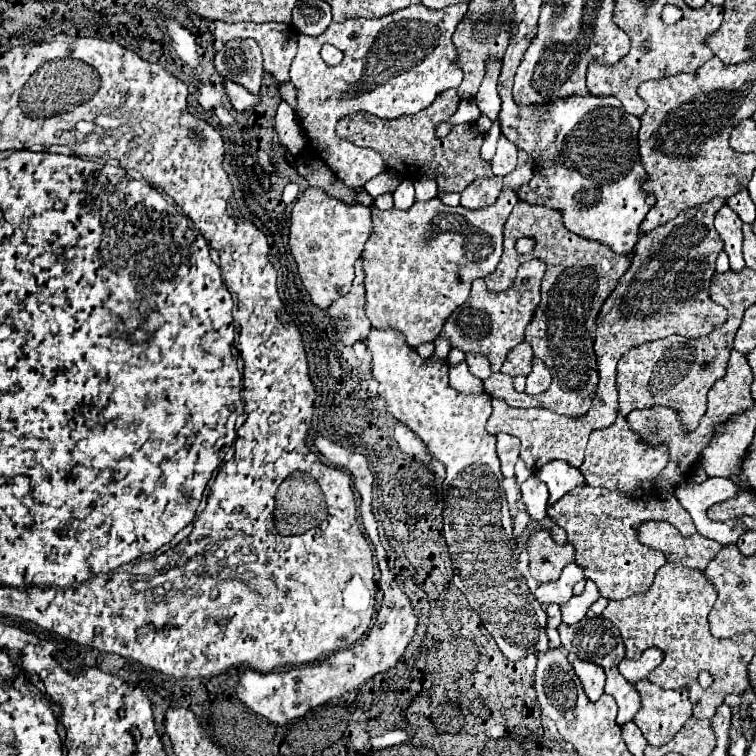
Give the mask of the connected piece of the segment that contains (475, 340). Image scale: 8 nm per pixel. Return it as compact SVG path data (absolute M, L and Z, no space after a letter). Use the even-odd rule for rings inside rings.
M527 261L519 267L513 285L501 293L489 291L483 279L475 279L469 299L447 319L443 333L439 337L449 339L453 347L459 347L463 353L467 353L465 363L469 365L469 371L475 377L485 381L491 375L491 371L497 373L509 351L523 341L523 331L531 321L535 307L539 305L539 287L543 273L545 273L543 261ZM489 363L491 363L491 371L489 371Z

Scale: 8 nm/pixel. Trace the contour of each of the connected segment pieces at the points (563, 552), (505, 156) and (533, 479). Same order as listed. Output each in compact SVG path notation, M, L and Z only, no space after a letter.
M547 529L533 533L527 541L529 549L529 571L539 583L557 581L563 567L573 563L575 549L567 545L557 545Z
M505 137L499 139L497 153L491 165L493 165L493 173L499 177L505 177L515 169L515 145L511 145L511 141L507 141Z
M531 475L527 481L521 483L521 495L523 495L523 501L527 505L531 519L541 521L541 517L545 517L547 497L549 497L545 483L541 483L537 475Z

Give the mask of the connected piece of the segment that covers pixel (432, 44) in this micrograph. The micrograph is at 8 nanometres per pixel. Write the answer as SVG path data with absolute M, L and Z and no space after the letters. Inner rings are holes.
M413 5L381 19L331 23L327 33L319 37L299 35L299 51L291 63L291 83L297 89L295 113L317 155L349 189L361 189L387 165L377 151L337 139L337 121L353 113L371 113L379 119L409 117L429 107L439 93L457 89L463 71L457 65L457 49L451 37L465 13L467 5L449 5L439 11ZM325 43L343 51L339 65L329 67L321 59L319 51Z

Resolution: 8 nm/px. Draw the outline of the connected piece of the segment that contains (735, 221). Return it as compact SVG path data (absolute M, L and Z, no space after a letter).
M723 205L717 215L715 215L715 229L719 231L719 235L723 237L725 243L725 253L729 255L729 263L731 263L731 271L739 273L745 267L743 261L743 253L741 253L741 243L743 243L743 235L741 235L741 219L737 217L735 211L731 211L727 205Z

